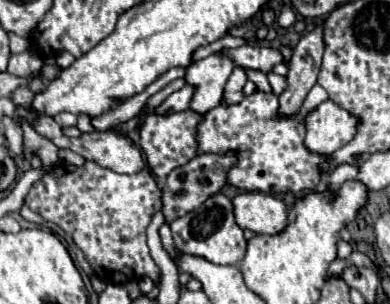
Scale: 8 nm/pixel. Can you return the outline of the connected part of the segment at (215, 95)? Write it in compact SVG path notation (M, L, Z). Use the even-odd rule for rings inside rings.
M214 53L206 59L194 61L186 67L186 83L194 87L194 97L190 101L190 111L204 115L210 109L222 103L222 93L230 73L234 71L234 63L224 59L224 55Z

